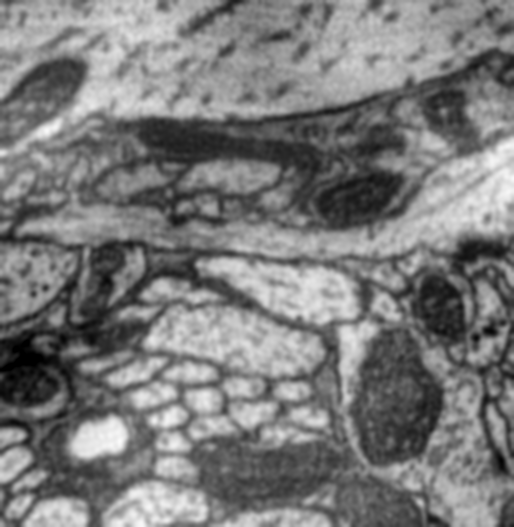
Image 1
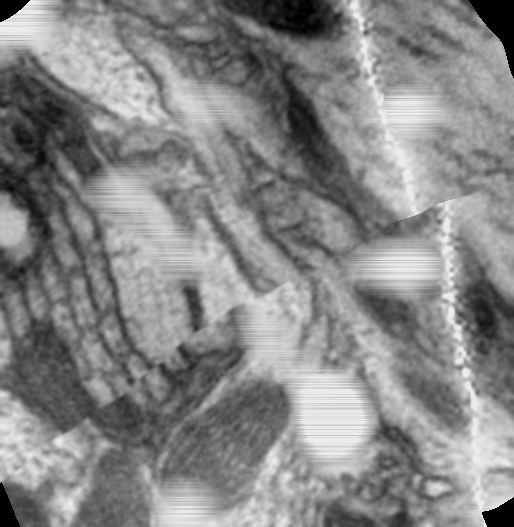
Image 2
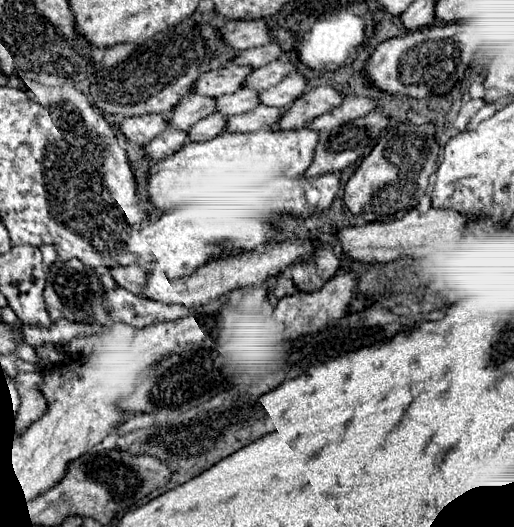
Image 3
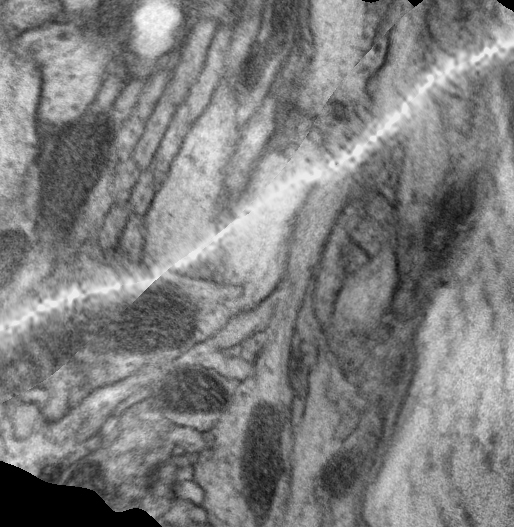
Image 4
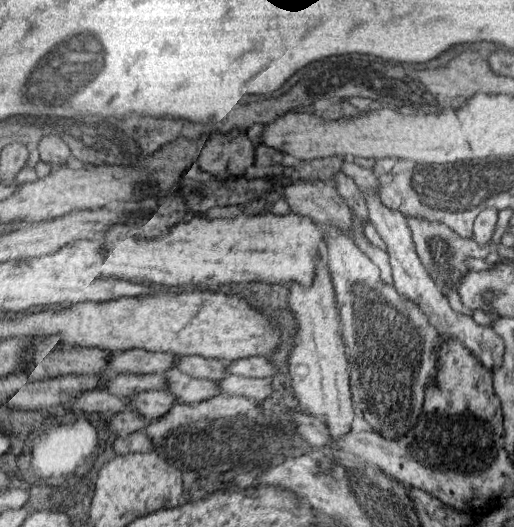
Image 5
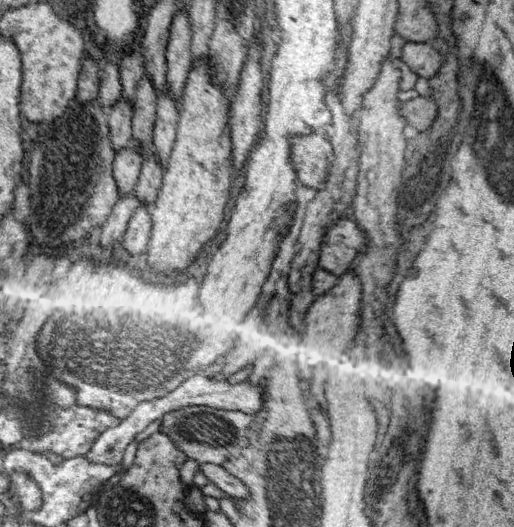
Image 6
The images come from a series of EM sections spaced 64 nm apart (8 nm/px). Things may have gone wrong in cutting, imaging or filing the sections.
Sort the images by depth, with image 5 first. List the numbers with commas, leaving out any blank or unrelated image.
5, 6, 4, 2, 1, 3

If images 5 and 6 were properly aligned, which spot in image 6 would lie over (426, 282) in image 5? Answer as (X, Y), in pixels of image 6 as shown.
(189, 404)

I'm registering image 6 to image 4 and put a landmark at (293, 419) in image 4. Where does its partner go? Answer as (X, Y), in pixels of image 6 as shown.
(321, 451)

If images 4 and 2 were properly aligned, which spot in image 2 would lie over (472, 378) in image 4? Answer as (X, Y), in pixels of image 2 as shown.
(441, 160)

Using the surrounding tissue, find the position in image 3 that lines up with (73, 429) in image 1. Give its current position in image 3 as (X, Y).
(366, 36)

